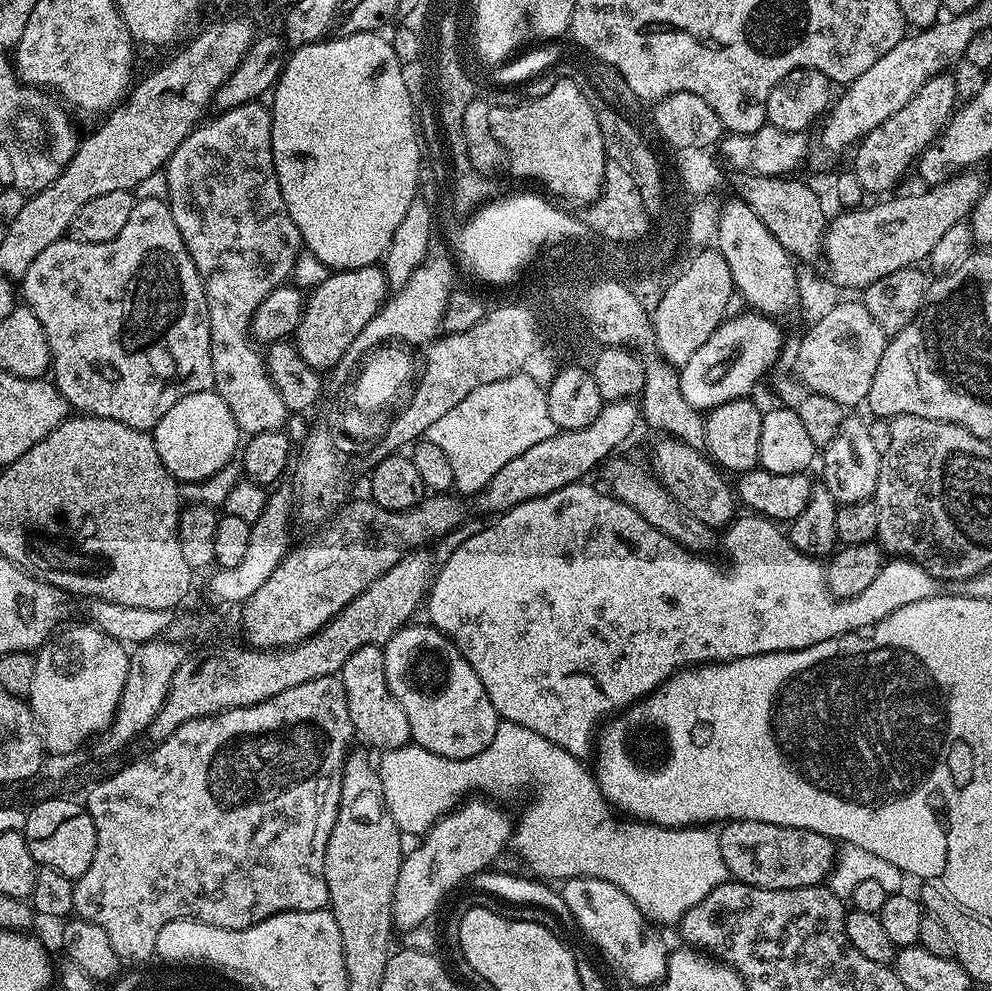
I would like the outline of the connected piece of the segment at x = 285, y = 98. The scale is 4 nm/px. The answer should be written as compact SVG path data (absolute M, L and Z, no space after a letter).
M359 32L349 36L343 34L337 36L337 40L325 38L317 44L307 44L295 49L285 59L280 77L276 79L270 93L272 157L282 198L290 210L290 218L294 218L294 226L298 226L303 247L313 252L330 270L365 268L376 264L388 251L390 242L394 238L394 230L398 230L402 218L406 218L406 210L410 210L413 200L417 199L416 187L420 184L420 156L422 158L422 140L418 135L418 108L414 100L412 104L412 92L404 81L405 69L395 57L391 39L380 32Z

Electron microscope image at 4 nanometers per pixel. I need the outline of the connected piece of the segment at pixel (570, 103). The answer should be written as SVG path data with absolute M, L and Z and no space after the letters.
M556 78L547 85L550 95L540 104L528 104L528 108L516 108L516 112L496 112L492 116L494 135L500 136L502 146L510 153L510 167L520 176L540 176L543 184L549 184L553 197L564 200L592 202L603 186L604 164L602 130L587 101L581 85L575 79Z

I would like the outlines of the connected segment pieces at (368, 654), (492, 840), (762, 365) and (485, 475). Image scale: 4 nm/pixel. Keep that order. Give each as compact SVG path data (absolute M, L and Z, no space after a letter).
M371 644L354 650L341 666L338 678L346 694L352 731L369 744L369 749L401 748L411 741L410 722L406 722L406 714L402 711L402 706L398 706L394 694L390 694L390 686L386 682L384 649L381 645Z
M488 798L465 799L424 833L418 850L401 859L392 903L392 923L397 929L407 930L431 921L444 895L463 876L471 878L495 865L492 863L504 847L509 847L514 831L513 817L508 817L496 804L499 803Z
M744 310L741 316L725 319L698 346L697 352L678 370L682 398L690 406L701 410L711 410L731 400L751 397L756 383L772 368L772 363L780 356L784 336L775 319L762 316L759 312Z
M524 375L507 376L487 388L470 390L458 406L446 410L428 427L426 438L446 454L450 470L454 470L455 491L461 497L472 498L483 492L506 462L518 458L530 446L546 442L558 431L554 418L550 418L547 391L534 377Z

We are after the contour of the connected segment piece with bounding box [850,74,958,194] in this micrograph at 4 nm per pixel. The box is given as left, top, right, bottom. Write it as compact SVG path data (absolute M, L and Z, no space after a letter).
M941 74L939 76L932 76L928 79L926 84L922 86L922 90L918 90L918 94L914 94L914 98L910 98L910 102L906 102L906 106L902 106L902 110L898 110L898 114L892 115L890 118L886 118L886 122L882 122L882 126L874 126L874 130L870 130L870 134L866 134L862 139L855 145L854 153L856 152L856 157L853 158L852 164L850 164L850 171L856 175L858 182L862 182L865 193L872 194L872 192L884 192L880 194L888 194L893 191L892 187L903 178L908 172L908 167L915 165L920 159L920 155L928 149L928 145L932 144L937 136L943 132L944 128L947 126L949 120L952 118L952 113L957 107L958 97L956 94L956 81L951 75Z

